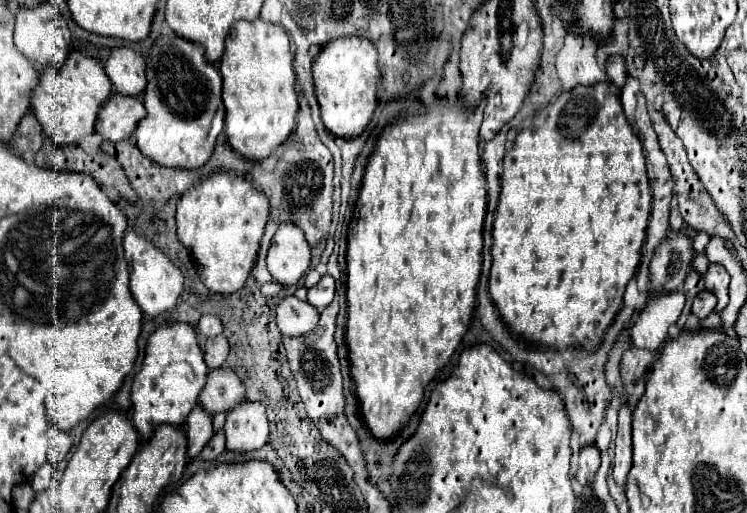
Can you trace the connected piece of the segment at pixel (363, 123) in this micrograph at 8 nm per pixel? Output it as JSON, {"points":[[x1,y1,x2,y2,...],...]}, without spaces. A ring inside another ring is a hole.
{"points":[[339,37,321,49,313,61,313,79,327,131,341,139,355,139,365,131,377,107,379,77,377,49,365,37]]}

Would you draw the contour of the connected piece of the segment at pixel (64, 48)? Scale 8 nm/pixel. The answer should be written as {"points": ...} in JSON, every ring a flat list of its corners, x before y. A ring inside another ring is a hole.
{"points":[[41,3,35,9,21,9,15,19,15,45,17,49,37,67,37,71,59,69,71,51,71,31,67,21,59,19,59,13,53,5]]}

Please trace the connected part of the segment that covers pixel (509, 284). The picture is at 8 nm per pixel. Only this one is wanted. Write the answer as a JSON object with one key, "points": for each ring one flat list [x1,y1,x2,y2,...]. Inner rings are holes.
{"points":[[597,83,587,87,579,85,573,91,561,93,541,113,537,113,531,127,519,131,513,149,509,149,503,159,501,193,493,223,493,247,491,247,493,265,489,273,489,295,509,331,523,337,535,347,555,347,557,351,563,351,569,345,581,345,585,351,595,351,601,345,607,327,613,323,615,313,623,303,623,291,639,265,641,241,645,241,649,213,651,213,651,191,645,173,643,145,635,137,629,121,625,119,621,101,609,93,609,83]]}

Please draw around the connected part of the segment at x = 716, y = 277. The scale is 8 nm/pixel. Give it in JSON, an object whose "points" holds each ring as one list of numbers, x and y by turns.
{"points":[[711,263,707,273,703,275,703,281,705,281,705,289,715,293,717,297,715,311,723,311,729,303,729,273,725,271,723,265]]}

